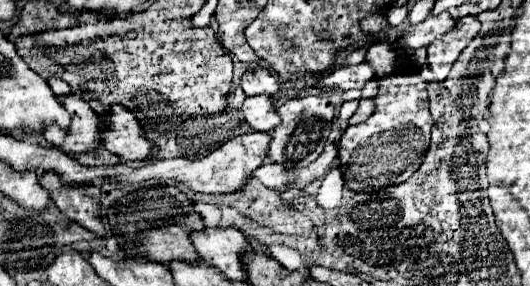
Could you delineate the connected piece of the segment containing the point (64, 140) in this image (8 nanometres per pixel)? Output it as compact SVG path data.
M60 95L58 101L62 101L62 107L72 117L70 127L46 127L46 131L42 131L44 139L54 143L58 149L64 149L66 153L86 153L98 149L98 135L102 131L100 117L84 99L76 95Z

